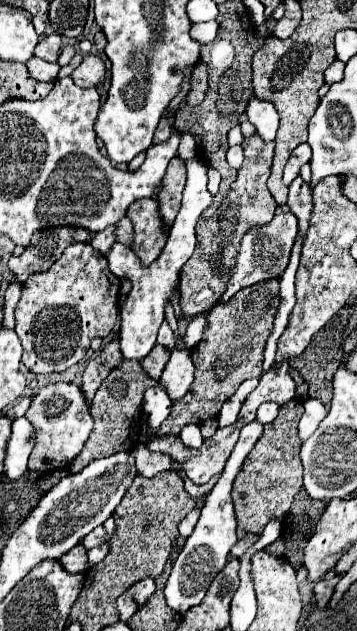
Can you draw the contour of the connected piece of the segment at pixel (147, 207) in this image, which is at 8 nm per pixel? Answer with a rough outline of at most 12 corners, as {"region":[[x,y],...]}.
{"region":[[155,198],[135,200],[133,252],[151,264],[167,242]]}

